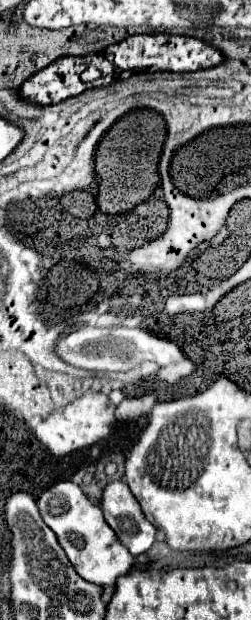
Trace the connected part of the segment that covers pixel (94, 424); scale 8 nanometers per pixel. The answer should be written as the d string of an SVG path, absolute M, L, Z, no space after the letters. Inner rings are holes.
M89 392L81 398L75 398L71 404L65 406L63 412L53 412L37 430L35 436L53 456L67 456L71 452L77 452L81 448L89 448L97 442L103 442L111 436L111 430L115 426L115 406L109 402L105 394Z

